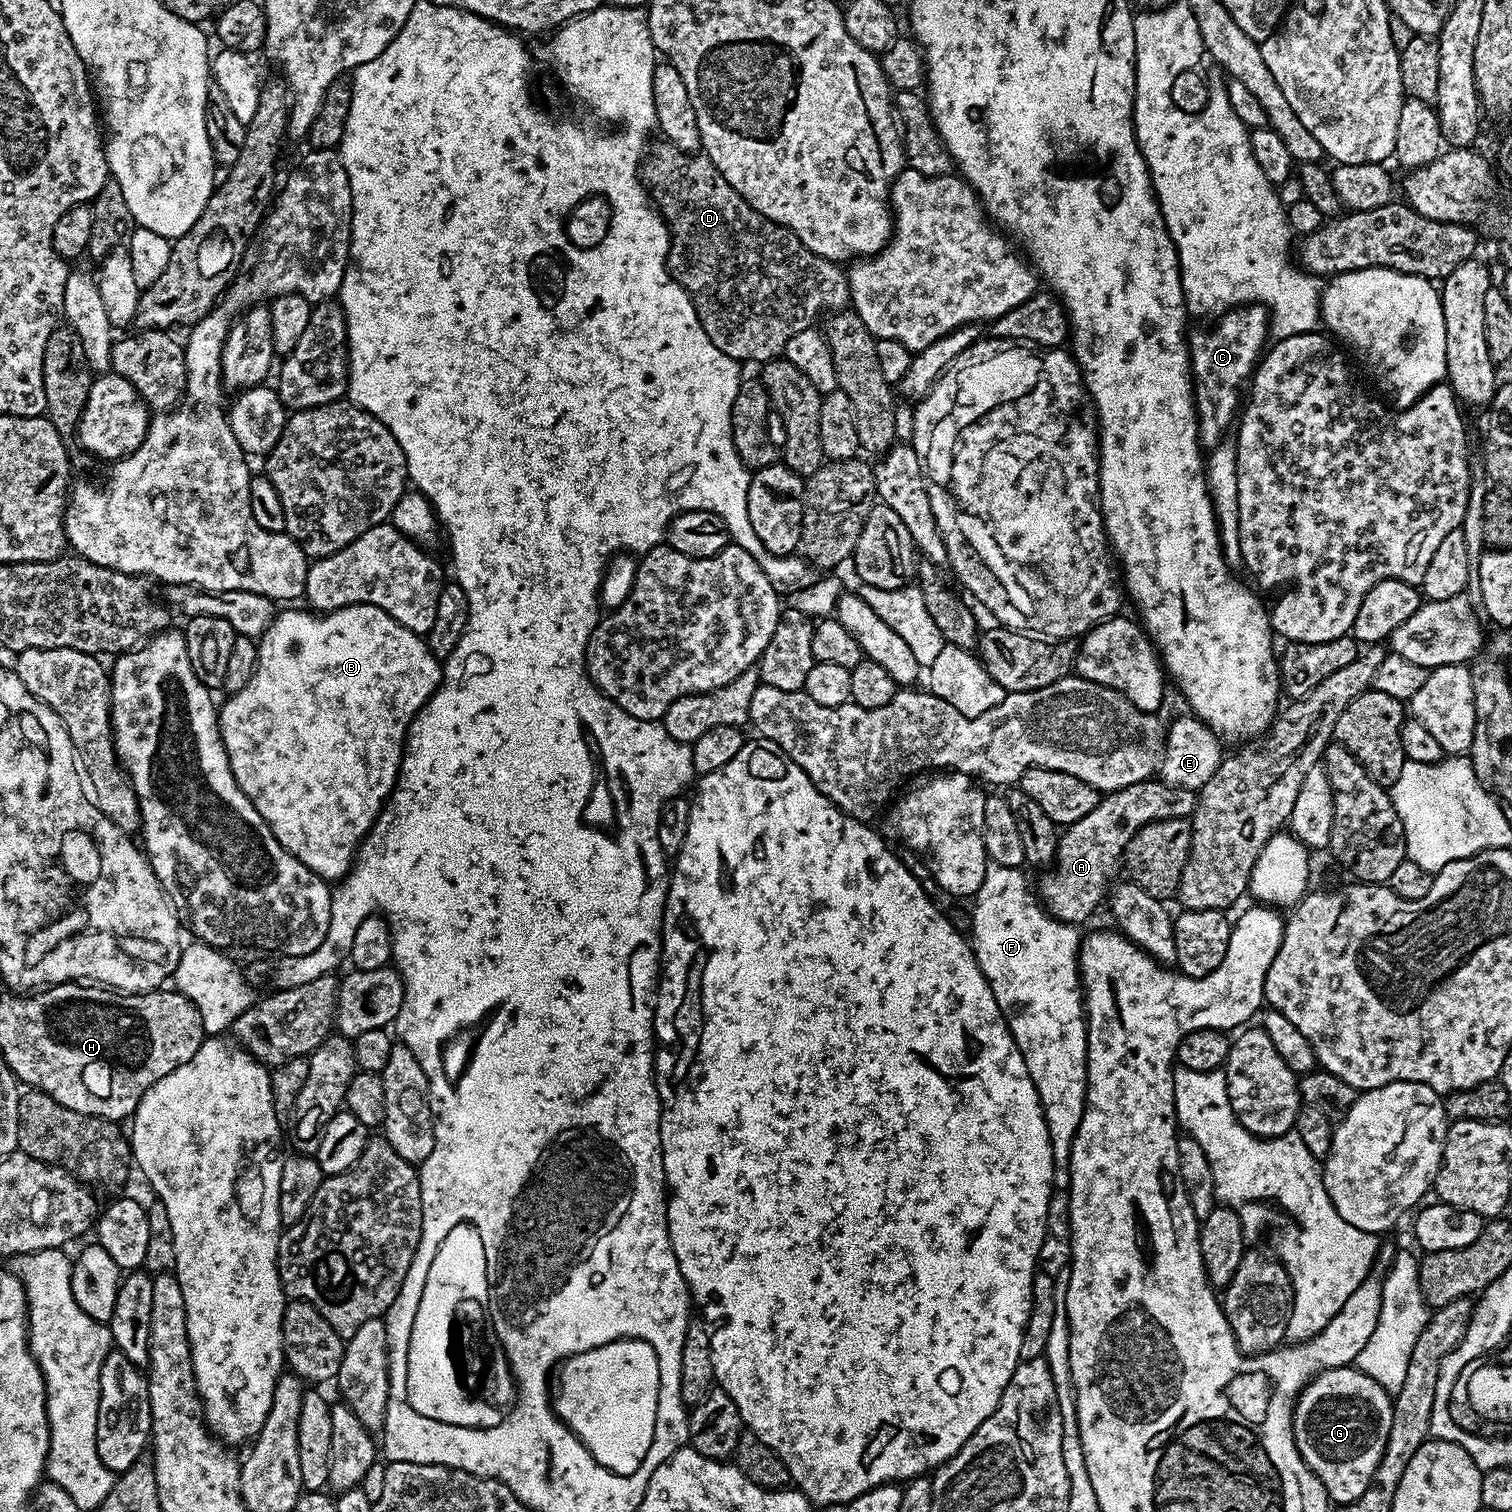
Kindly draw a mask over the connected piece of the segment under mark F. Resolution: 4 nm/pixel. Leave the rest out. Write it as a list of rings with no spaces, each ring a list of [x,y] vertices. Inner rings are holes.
[[[989,861],[986,868],[986,877],[982,880],[982,886],[977,890],[974,897],[976,905],[972,908],[972,936],[970,932],[970,943],[972,953],[976,955],[978,966],[998,1002],[998,1006],[1004,1015],[1004,1021],[1008,1023],[1010,1034],[1026,1062],[1026,1070],[1038,1090],[1040,1105],[1046,1118],[1046,1130],[1050,1134],[1050,1146],[1052,1147],[1052,1178],[1055,1187],[1060,1190],[1067,1189],[1068,1186],[1068,1167],[1070,1166],[1070,1154],[1072,1153],[1072,1143],[1078,1134],[1078,1126],[1082,1122],[1084,1113],[1084,1099],[1088,1097],[1088,1021],[1084,1014],[1084,997],[1082,995],[1082,985],[1080,982],[1080,941],[1082,932],[1077,925],[1064,924],[1060,920],[1048,915],[1044,905],[1040,903],[1037,893],[1028,884],[1027,878],[1023,874],[1024,870],[1020,868],[1002,866],[1001,863]]]

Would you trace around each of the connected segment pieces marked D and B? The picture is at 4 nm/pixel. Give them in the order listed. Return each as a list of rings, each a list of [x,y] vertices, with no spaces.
[[[667,142],[659,143],[651,145],[650,151],[642,161],[642,179],[645,188],[651,195],[653,204],[655,204],[660,215],[664,217],[665,222],[668,223],[668,235],[670,237],[668,241],[668,273],[686,290],[686,294],[692,300],[694,310],[698,314],[698,322],[702,322],[702,330],[706,330],[710,342],[714,342],[714,346],[718,346],[718,350],[722,350],[722,354],[726,354],[730,359],[737,362],[745,362],[744,360],[767,362],[777,359],[783,353],[786,342],[790,338],[794,338],[794,334],[811,328],[817,323],[815,321],[816,316],[822,315],[821,317],[823,317],[825,313],[831,314],[849,307],[850,280],[846,272],[844,276],[843,270],[840,269],[843,267],[837,261],[816,256],[789,228],[783,228],[781,224],[766,219],[761,212],[750,207],[738,194],[738,190],[734,190],[734,186],[730,186],[730,182],[726,182],[726,178],[707,156],[683,152]]]
[[[347,604],[344,608],[323,614],[312,610],[299,612],[296,606],[289,608],[292,608],[289,612],[277,611],[272,624],[258,638],[256,649],[260,657],[252,681],[242,690],[231,693],[225,704],[219,705],[220,737],[230,758],[230,770],[242,794],[246,794],[254,810],[262,814],[274,838],[278,838],[280,845],[290,854],[294,854],[294,858],[298,858],[298,862],[305,864],[311,872],[318,874],[323,880],[339,882],[352,871],[356,849],[360,847],[391,797],[396,775],[400,772],[400,760],[404,757],[404,739],[408,736],[408,727],[422,710],[422,706],[427,704],[440,687],[442,664],[417,633],[411,632],[406,626],[390,618],[386,610],[373,604]]]

